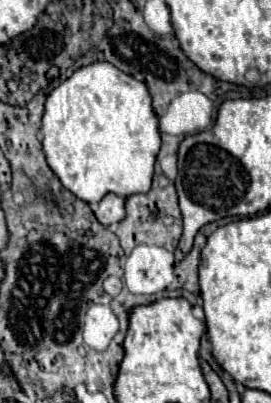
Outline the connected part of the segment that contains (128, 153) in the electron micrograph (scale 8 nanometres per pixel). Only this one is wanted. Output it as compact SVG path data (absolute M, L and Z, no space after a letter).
M91 63L77 69L67 81L47 95L43 113L43 151L49 167L59 177L65 189L87 203L99 203L107 193L129 197L135 193L147 193L151 189L153 165L159 153L161 137L157 129L157 117L151 109L151 97L147 87L115 69L111 63Z

